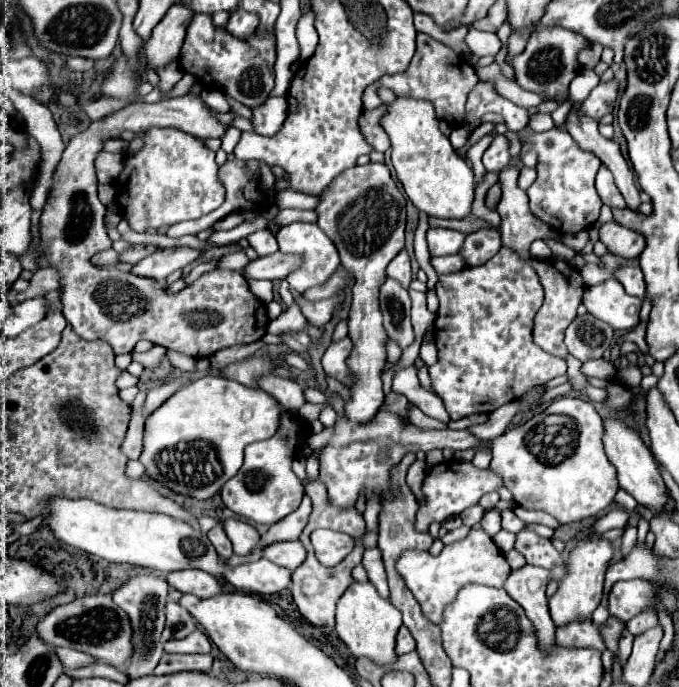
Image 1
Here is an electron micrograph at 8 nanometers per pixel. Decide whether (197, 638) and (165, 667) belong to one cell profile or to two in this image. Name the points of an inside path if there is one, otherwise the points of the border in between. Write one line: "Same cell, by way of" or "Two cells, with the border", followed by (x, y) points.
Two cells, with the border (164, 653), (181, 655), (213, 653)

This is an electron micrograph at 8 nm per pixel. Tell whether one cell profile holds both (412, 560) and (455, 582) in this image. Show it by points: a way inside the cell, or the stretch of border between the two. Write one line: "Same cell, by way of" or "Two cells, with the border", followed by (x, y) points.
Same cell, by way of (438, 585)

